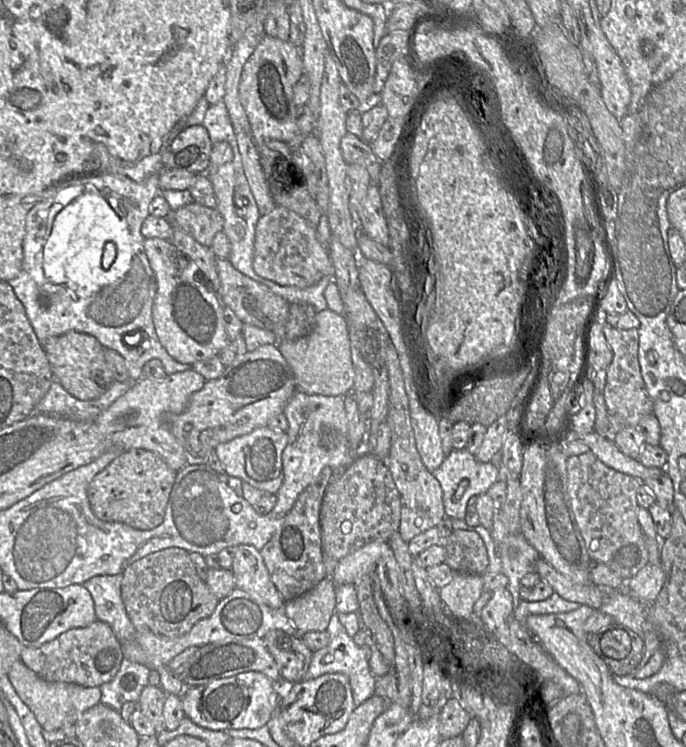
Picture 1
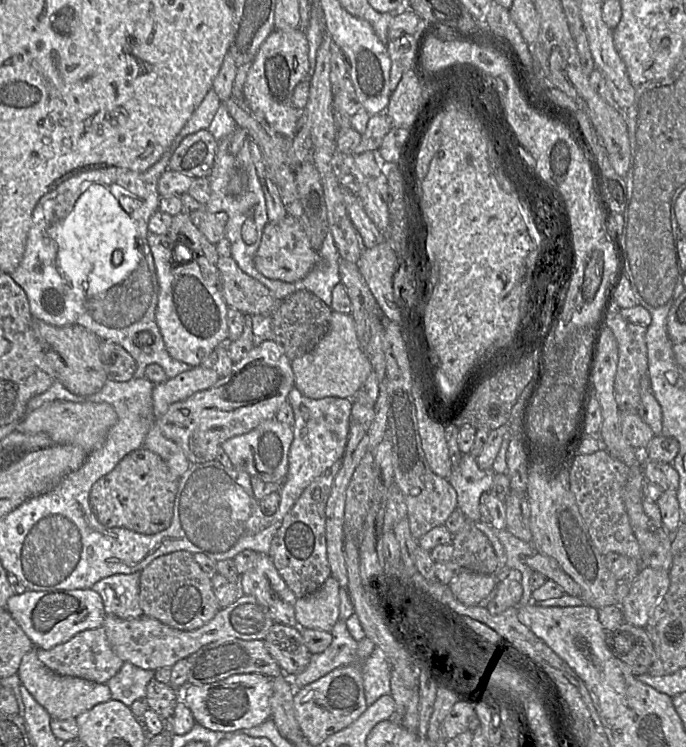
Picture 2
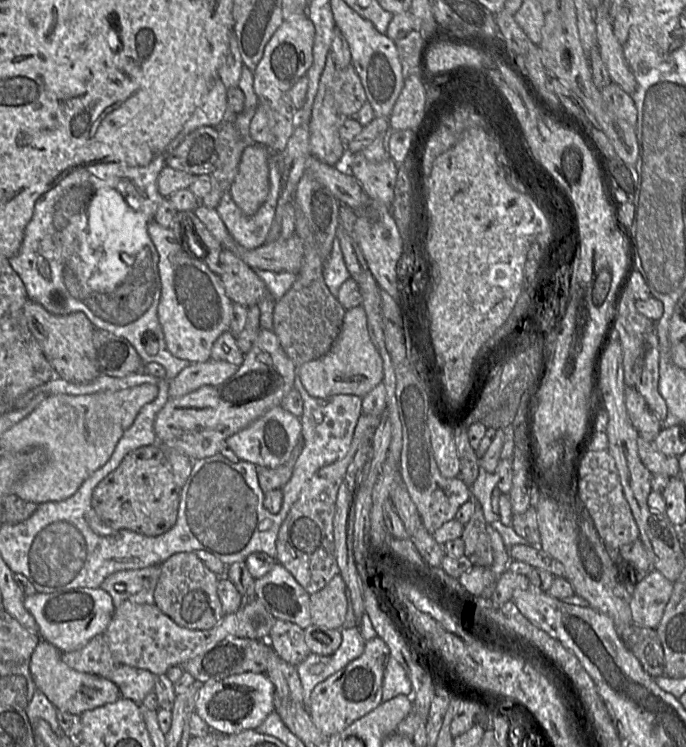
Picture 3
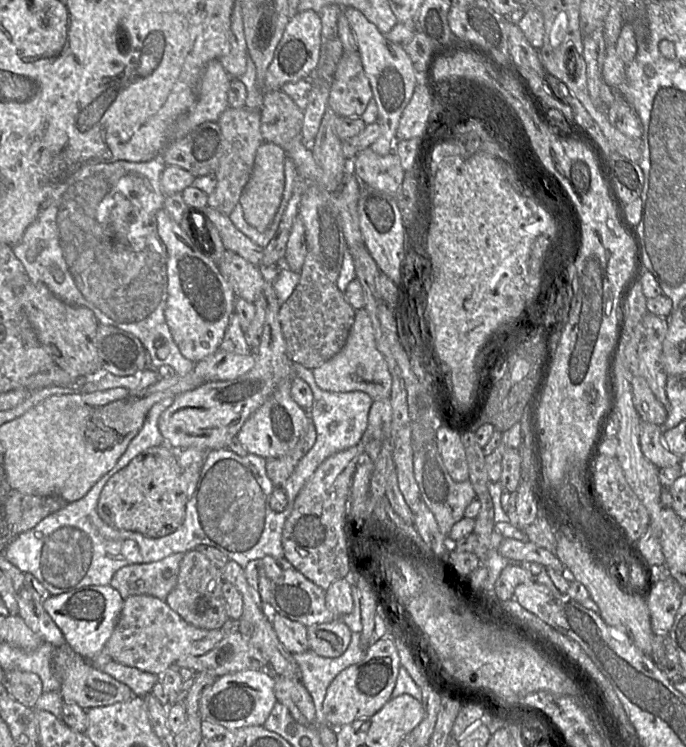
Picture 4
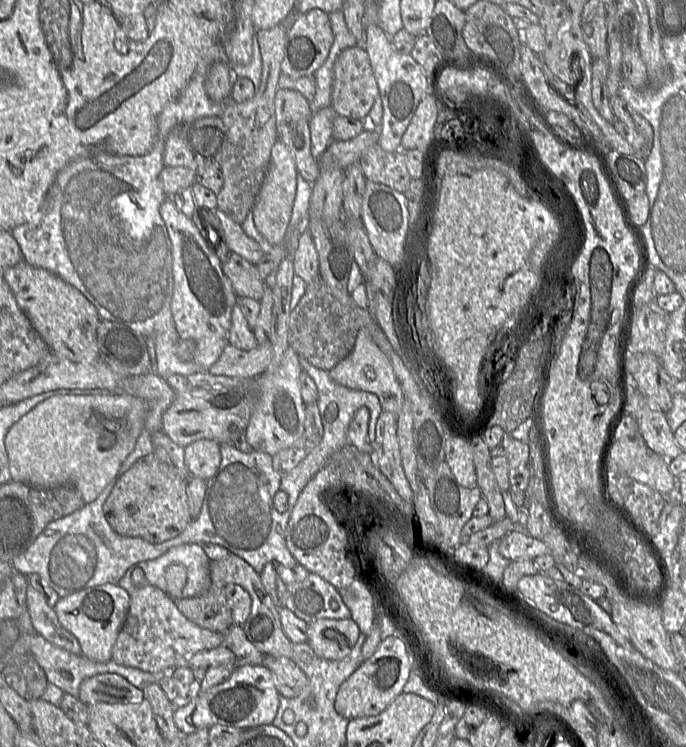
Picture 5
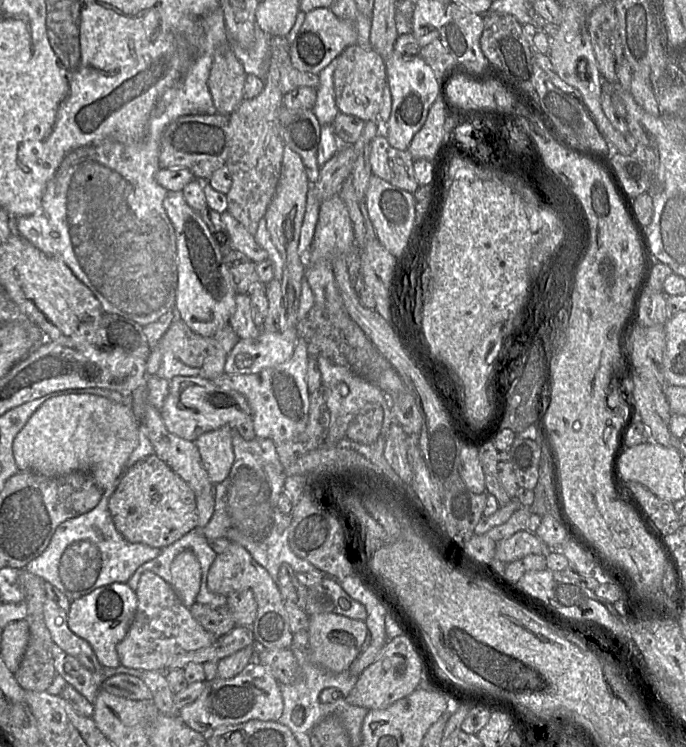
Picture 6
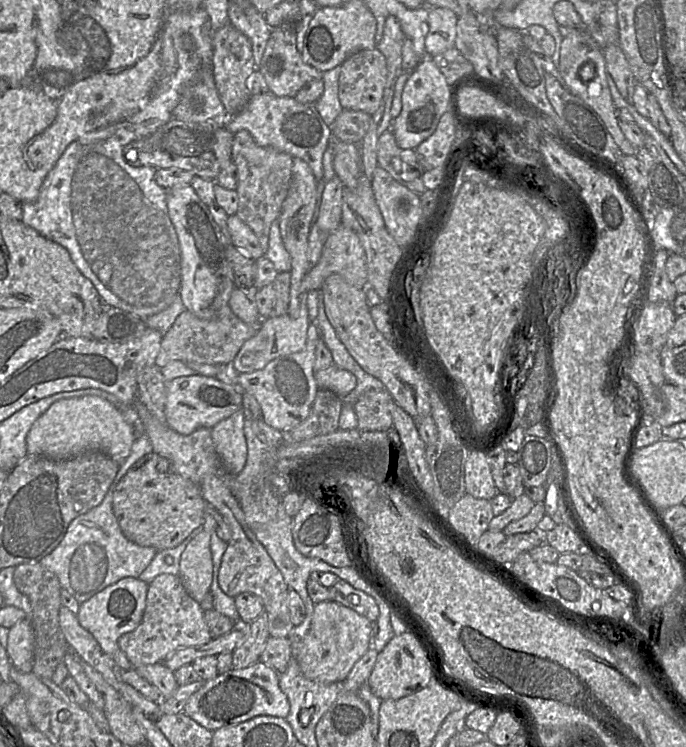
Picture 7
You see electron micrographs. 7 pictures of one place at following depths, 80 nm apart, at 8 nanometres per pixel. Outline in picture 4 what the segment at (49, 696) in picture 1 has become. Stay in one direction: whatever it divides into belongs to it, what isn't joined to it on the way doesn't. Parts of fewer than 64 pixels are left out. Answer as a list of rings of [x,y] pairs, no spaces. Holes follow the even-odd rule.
[[[66,644],[55,648],[53,661],[54,670],[61,680],[61,686],[58,692],[63,701],[74,702],[81,708],[88,710],[92,707],[125,702],[135,697],[127,685],[94,668],[85,658],[75,653]]]

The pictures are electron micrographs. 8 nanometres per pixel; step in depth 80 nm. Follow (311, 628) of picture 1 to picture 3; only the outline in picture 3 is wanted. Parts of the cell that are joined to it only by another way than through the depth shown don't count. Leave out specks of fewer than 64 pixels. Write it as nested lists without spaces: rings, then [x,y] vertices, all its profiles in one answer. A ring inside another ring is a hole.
[[[336,575],[322,590],[310,596],[312,625],[341,629],[347,606],[345,582]]]

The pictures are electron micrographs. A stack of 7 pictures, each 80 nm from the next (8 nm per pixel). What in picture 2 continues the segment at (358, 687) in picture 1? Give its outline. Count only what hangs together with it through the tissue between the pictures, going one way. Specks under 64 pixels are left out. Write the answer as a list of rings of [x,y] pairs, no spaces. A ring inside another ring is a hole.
[[[355,613],[346,621],[341,621],[339,619],[332,628],[331,634],[333,639],[330,646],[322,653],[312,654],[308,666],[300,674],[294,677],[288,677],[295,690],[299,690],[306,685],[317,681],[337,668],[356,663],[358,641],[365,638],[366,635]],[[380,648],[364,661],[361,667],[365,700],[373,704],[381,696],[390,694],[391,666]]]

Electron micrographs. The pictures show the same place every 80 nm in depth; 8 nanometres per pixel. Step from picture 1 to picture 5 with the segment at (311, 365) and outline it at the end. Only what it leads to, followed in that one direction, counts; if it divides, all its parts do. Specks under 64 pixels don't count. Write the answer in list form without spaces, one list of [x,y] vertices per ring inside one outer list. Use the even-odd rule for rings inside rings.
[[[361,327],[352,352],[329,371],[329,376],[344,387],[375,394],[384,411],[397,415],[403,406],[405,396],[398,382],[391,362],[378,348],[366,327]]]

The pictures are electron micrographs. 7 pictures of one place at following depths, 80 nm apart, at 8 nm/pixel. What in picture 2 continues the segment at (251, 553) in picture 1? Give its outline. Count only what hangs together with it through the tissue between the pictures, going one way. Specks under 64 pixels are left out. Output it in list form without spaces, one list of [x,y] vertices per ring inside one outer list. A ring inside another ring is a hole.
[[[260,554],[255,566],[240,575],[239,586],[245,595],[255,597],[265,607],[275,623],[297,629],[301,627],[295,618],[298,598],[288,588],[268,554]]]

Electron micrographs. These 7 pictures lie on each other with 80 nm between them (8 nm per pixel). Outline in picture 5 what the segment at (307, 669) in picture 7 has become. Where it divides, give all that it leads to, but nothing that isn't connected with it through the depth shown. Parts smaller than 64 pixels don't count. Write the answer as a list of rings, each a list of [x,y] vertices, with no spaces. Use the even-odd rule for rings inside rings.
[[[350,618],[318,619],[308,624],[308,643],[320,658],[339,661],[348,656],[356,644],[360,629]]]

